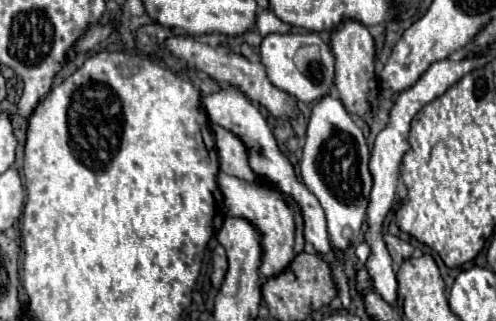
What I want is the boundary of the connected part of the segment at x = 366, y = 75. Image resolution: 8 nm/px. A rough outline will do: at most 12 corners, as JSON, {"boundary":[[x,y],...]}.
{"boundary":[[358,20],[330,34],[350,114],[376,104],[374,38]]}

